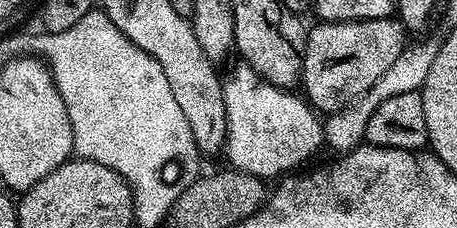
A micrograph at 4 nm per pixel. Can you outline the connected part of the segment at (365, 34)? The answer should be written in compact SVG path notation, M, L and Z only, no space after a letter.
M392 17L389 19L366 19L365 21L345 21L344 23L324 23L316 22L316 27L313 26L307 32L307 44L303 50L303 78L301 80L302 94L305 96L307 103L310 104L316 112L330 113L332 111L340 111L347 103L352 103L361 93L365 93L365 89L369 89L369 85L375 84L378 79L387 72L393 65L393 61L397 61L397 57L401 57L403 48L408 46L409 35L408 28L404 27L398 18Z

